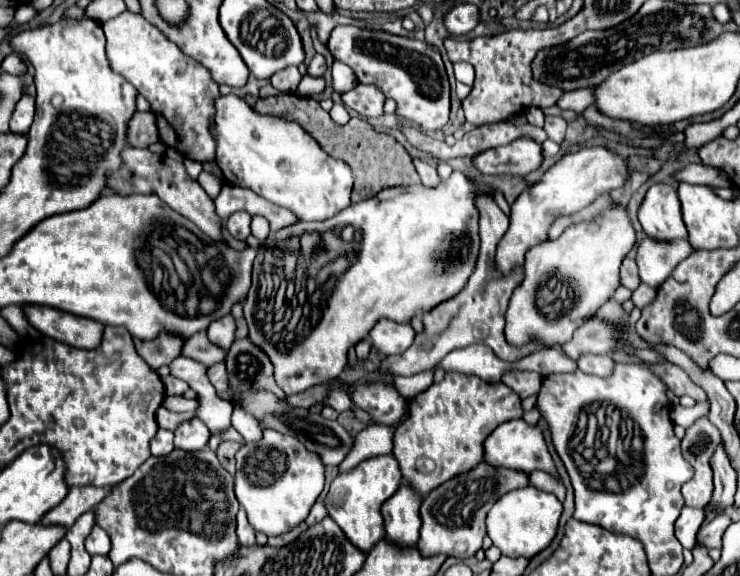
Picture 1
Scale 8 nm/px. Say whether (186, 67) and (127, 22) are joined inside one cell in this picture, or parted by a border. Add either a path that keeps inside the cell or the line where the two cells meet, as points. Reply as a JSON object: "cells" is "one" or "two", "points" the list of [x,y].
{"cells":"one","points":[[148,56]]}

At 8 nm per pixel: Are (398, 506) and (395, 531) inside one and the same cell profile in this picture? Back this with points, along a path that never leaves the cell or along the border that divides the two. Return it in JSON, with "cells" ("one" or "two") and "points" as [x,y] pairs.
{"cells":"one","points":[[397,518]]}

